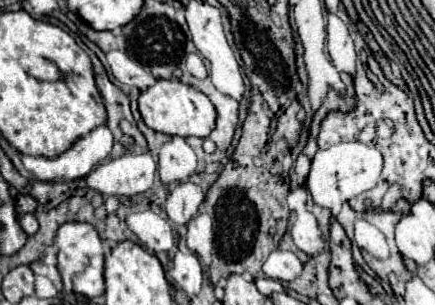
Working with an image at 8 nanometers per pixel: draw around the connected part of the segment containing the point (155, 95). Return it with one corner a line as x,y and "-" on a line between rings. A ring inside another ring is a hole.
158,80
154,86
146,88
140,94
138,106
146,126
162,134
182,136
182,138
188,138
188,136
206,138
216,126
216,108
208,100
208,96
178,80

